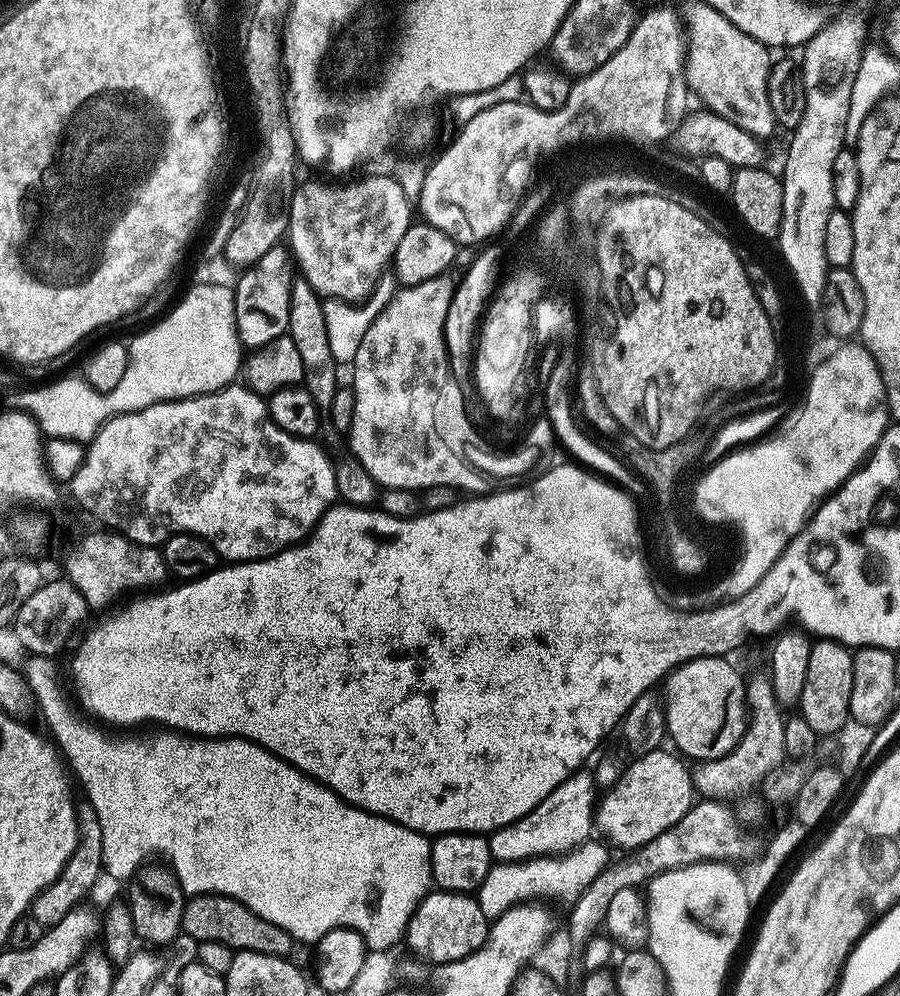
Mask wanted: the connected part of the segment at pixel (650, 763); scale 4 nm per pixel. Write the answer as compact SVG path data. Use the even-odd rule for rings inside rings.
M664 751L636 756L615 784L599 797L594 808L594 828L609 845L617 844L620 850L640 848L650 838L658 838L662 830L670 830L674 822L691 810L694 789L689 765L684 765L685 761L675 751Z

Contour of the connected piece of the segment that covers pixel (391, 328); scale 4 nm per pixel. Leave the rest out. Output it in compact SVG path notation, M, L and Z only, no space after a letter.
M448 274L438 275L434 277L430 277L428 280L423 281L418 285L407 285L401 287L396 297L393 298L392 301L387 305L386 303L381 307L379 314L374 318L374 322L368 327L366 330L366 334L362 337L359 337L360 345L358 346L358 356L355 356L350 365L350 371L352 371L352 381L350 381L350 387L352 389L352 393L354 394L354 398L356 401L354 402L354 422L352 423L352 430L350 433L350 439L352 439L352 446L350 446L350 452L353 456L356 456L358 462L362 464L363 467L369 472L369 474L376 481L377 485L381 489L384 488L417 488L417 490L423 490L426 488L433 488L434 482L442 482L442 474L436 474L434 472L434 438L438 438L440 436L434 436L434 434L442 434L441 429L438 427L438 423L436 423L436 412L432 409L432 403L436 400L436 391L439 388L444 388L447 384L450 384L450 377L452 375L452 370L448 365L448 351L446 350L446 342L444 341L444 323L446 322L446 310L450 310L450 302L452 301L452 293L454 291L454 280L451 280Z

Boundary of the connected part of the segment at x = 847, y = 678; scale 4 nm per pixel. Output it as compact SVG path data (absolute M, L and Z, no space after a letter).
M817 639L810 650L810 663L806 670L806 686L802 686L802 698L798 714L817 737L835 737L849 723L850 696L854 681L853 653L836 640Z

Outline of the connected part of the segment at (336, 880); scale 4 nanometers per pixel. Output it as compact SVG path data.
M29 655L27 659L24 668L22 667L22 675L25 682L28 683L28 689L32 692L35 707L38 712L40 708L40 716L44 719L45 726L52 731L51 739L54 741L55 747L62 753L74 780L74 775L76 775L77 782L84 787L84 792L88 795L85 796L86 803L92 807L94 814L98 814L98 826L102 826L103 871L107 875L108 872L112 876L118 875L120 868L128 874L135 873L136 869L151 857L148 856L151 852L161 852L165 856L161 857L170 865L182 890L189 897L203 896L206 892L217 892L220 896L234 898L245 904L250 910L254 910L254 914L258 914L258 918L266 918L266 922L274 922L274 926L282 926L282 930L289 932L293 941L299 943L301 940L304 944L316 946L328 931L333 931L336 928L349 928L363 938L371 951L388 952L391 949L391 944L399 936L401 939L407 933L408 923L414 910L433 887L432 846L429 837L425 836L423 832L415 832L384 816L376 816L373 812L367 812L361 808L355 808L353 804L347 804L337 792L332 792L325 784L319 784L311 776L304 775L293 764L288 764L274 753L266 751L261 744L255 744L252 740L243 740L240 736L209 738L175 730L152 730L156 732L150 733L149 736L111 736L110 733L100 729L103 727L99 723L93 722L91 719L83 720L76 713L77 705L71 699L68 701L64 697L64 692L60 689L60 676L52 669L53 657Z

